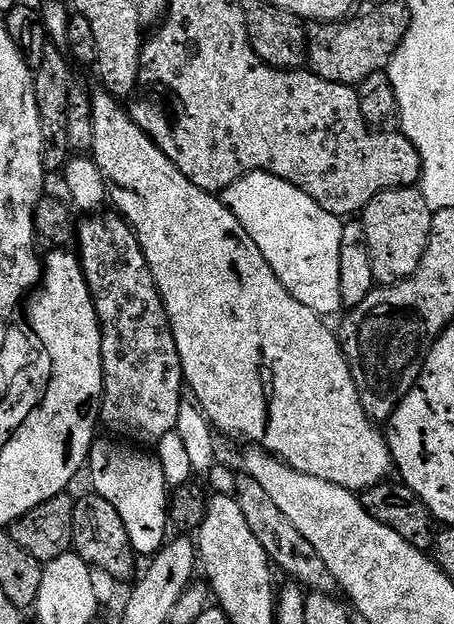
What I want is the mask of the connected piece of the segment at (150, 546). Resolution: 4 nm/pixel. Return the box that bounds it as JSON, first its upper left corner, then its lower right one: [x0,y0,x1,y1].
[90,438,170,556]

